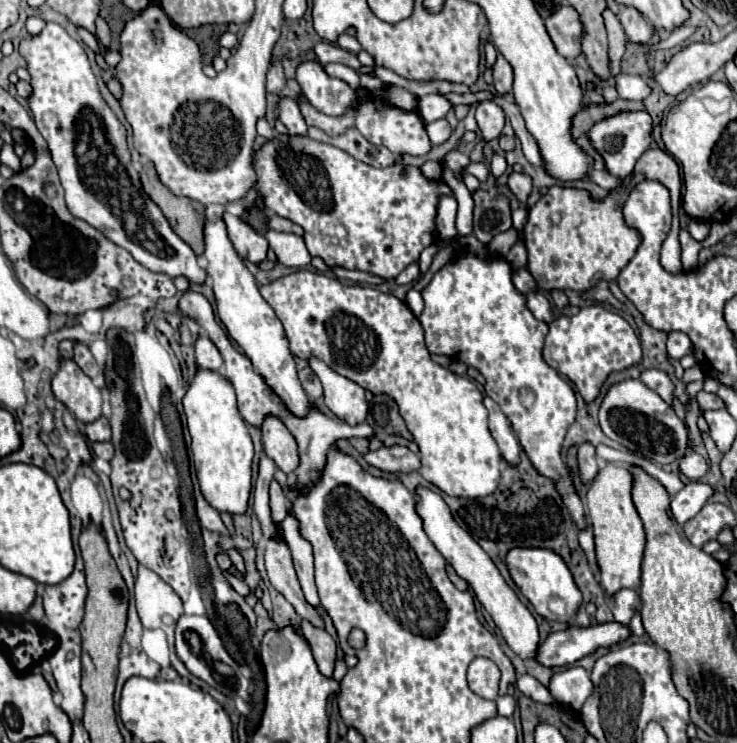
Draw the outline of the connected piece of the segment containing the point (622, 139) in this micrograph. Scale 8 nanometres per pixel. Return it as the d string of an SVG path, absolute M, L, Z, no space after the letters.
M639 110L639 112L619 112L615 116L609 116L609 118L603 118L603 120L595 122L589 128L587 136L589 136L593 148L605 160L607 172L623 180L623 178L627 178L631 174L635 162L639 160L639 156L651 144L651 116L645 110Z

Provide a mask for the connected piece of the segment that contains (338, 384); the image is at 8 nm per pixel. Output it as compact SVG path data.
M311 358L309 360L311 370L319 376L321 384L323 384L323 398L325 398L325 406L343 422L347 422L349 426L357 426L365 422L367 416L367 402L365 402L365 390L339 376L337 372L333 372L331 368L327 368L321 360Z

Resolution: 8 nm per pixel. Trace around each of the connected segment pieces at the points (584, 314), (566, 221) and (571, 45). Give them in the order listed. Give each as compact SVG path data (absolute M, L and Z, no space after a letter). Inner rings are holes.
M587 306L573 316L555 318L549 324L549 334L545 336L543 346L543 360L561 376L567 376L587 404L593 404L601 394L601 386L607 382L611 372L637 366L641 356L639 336L633 332L629 322L603 306Z
M627 180L621 192L609 192L603 204L587 190L569 186L551 186L541 200L529 208L523 240L529 252L527 270L537 280L539 288L551 290L577 290L585 292L599 280L615 280L623 264L631 260L639 246L639 234L625 226L621 216L623 198L627 196ZM613 194L613 202L611 200Z
M565 4L555 14L551 14L545 20L545 28L561 56L575 60L581 54L583 22L571 4Z

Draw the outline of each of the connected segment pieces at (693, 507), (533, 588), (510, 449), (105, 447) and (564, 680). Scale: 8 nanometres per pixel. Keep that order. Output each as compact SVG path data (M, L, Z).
M689 482L679 490L671 500L671 512L673 518L683 526L693 516L701 512L701 508L711 500L711 496L717 492L715 486L705 482Z
M511 548L507 552L505 562L513 582L519 586L521 594L533 604L537 614L557 622L571 620L571 616L581 604L581 594L579 594L579 588L575 586L571 570L563 562L563 558L559 558L559 554L543 548Z
M485 396L483 400L487 412L489 412L489 432L493 434L503 458L509 464L517 464L519 462L519 440L511 428L511 422L507 420L507 416L503 414L503 410L499 410L499 404L493 402L489 396Z
M95 442L91 448L93 448L95 456L99 456L99 458L103 458L107 462L113 458L113 444L111 442Z
M567 668L565 672L557 672L551 678L549 684L551 694L557 702L563 706L569 706L573 710L581 710L583 702L591 696L593 682L583 668Z

